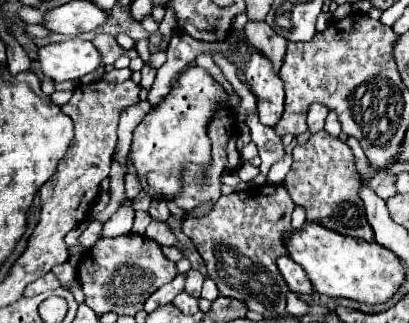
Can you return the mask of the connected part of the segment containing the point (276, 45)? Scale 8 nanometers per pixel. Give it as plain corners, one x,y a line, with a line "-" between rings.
248,22
244,30
248,36
248,42
274,64
274,72
280,72
282,52
286,52
286,40
274,34
266,22

